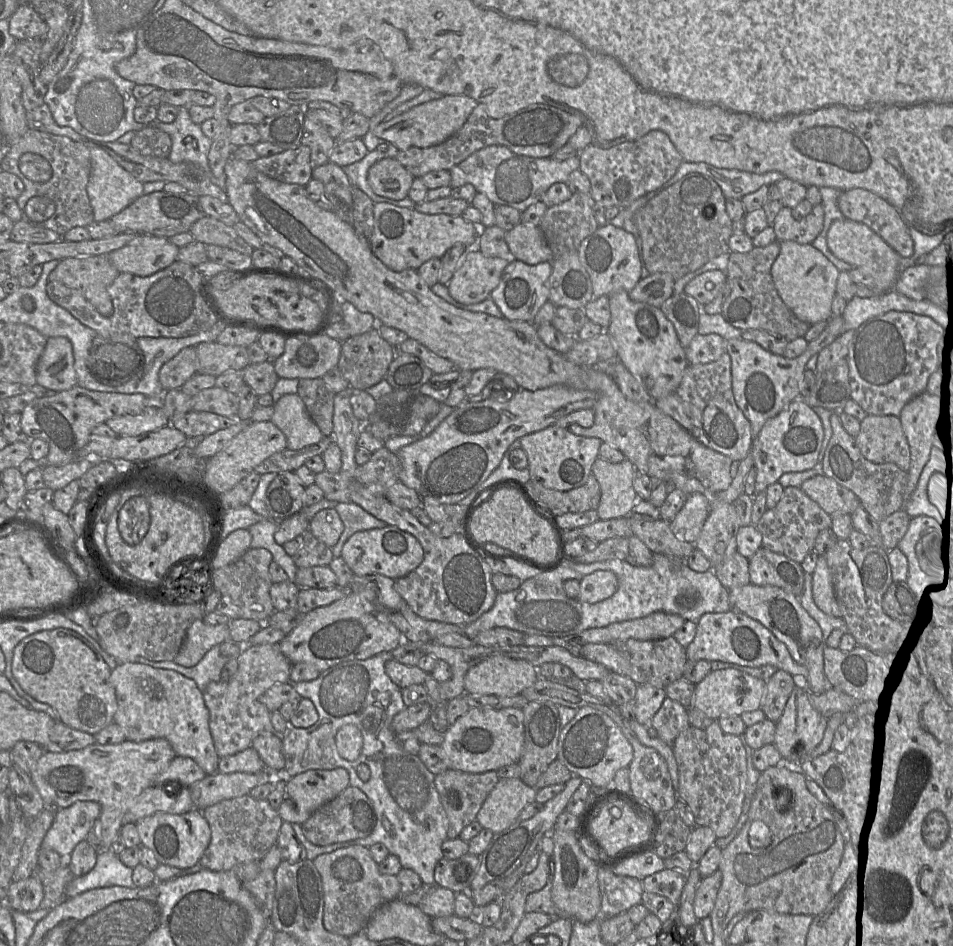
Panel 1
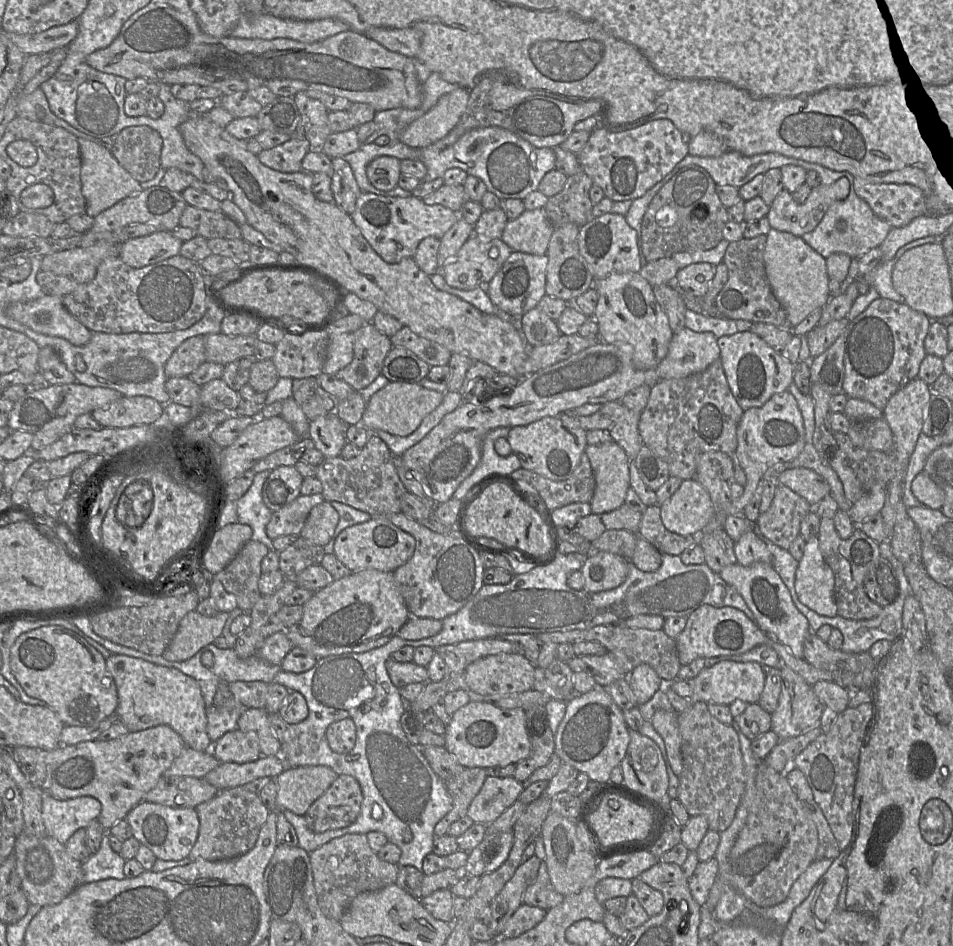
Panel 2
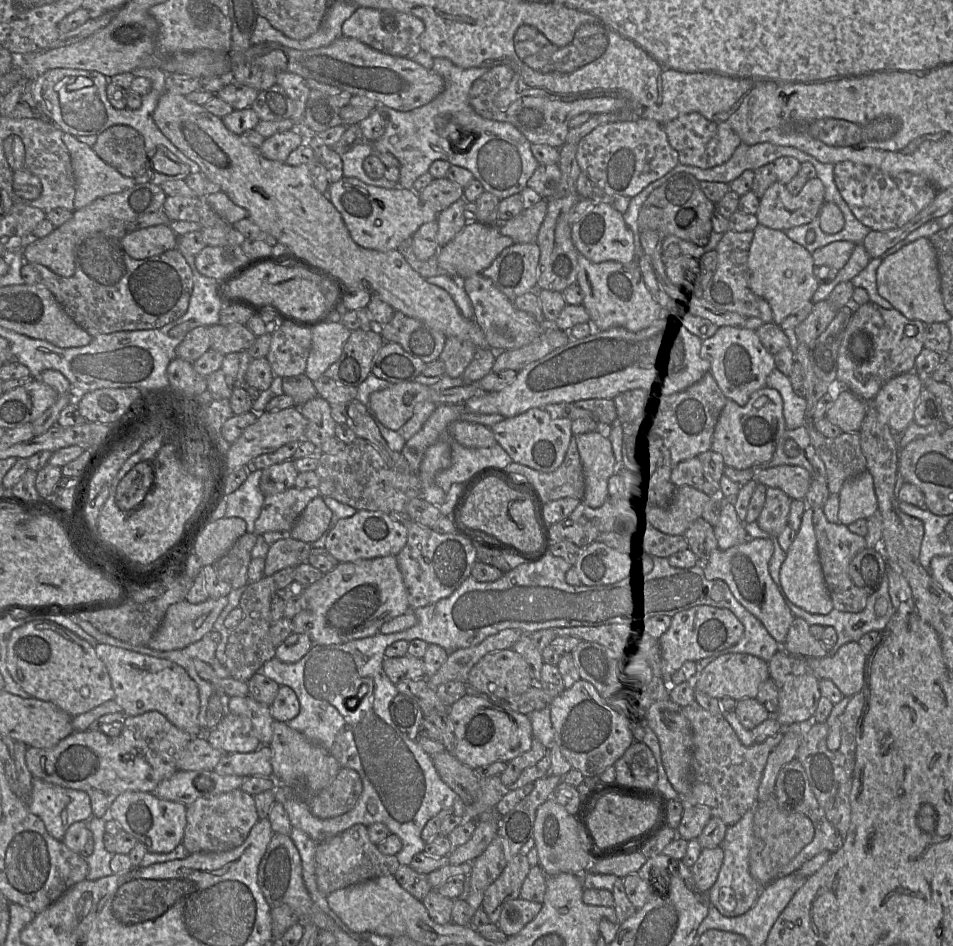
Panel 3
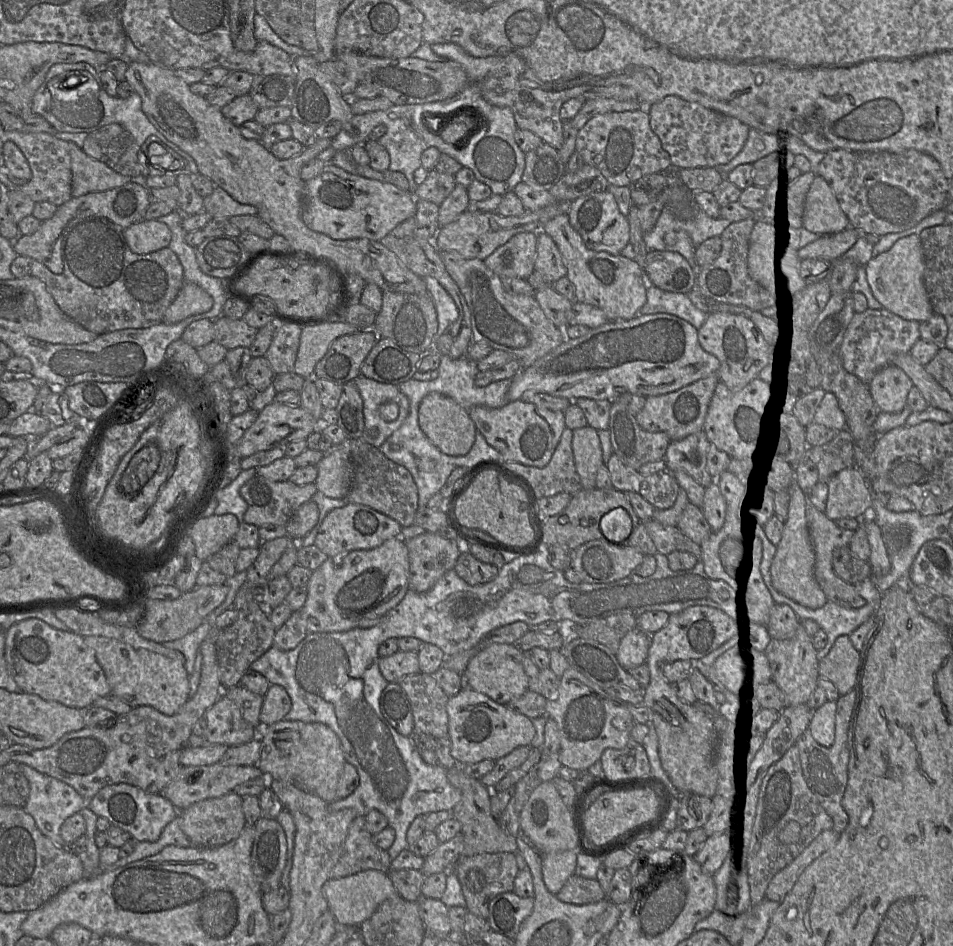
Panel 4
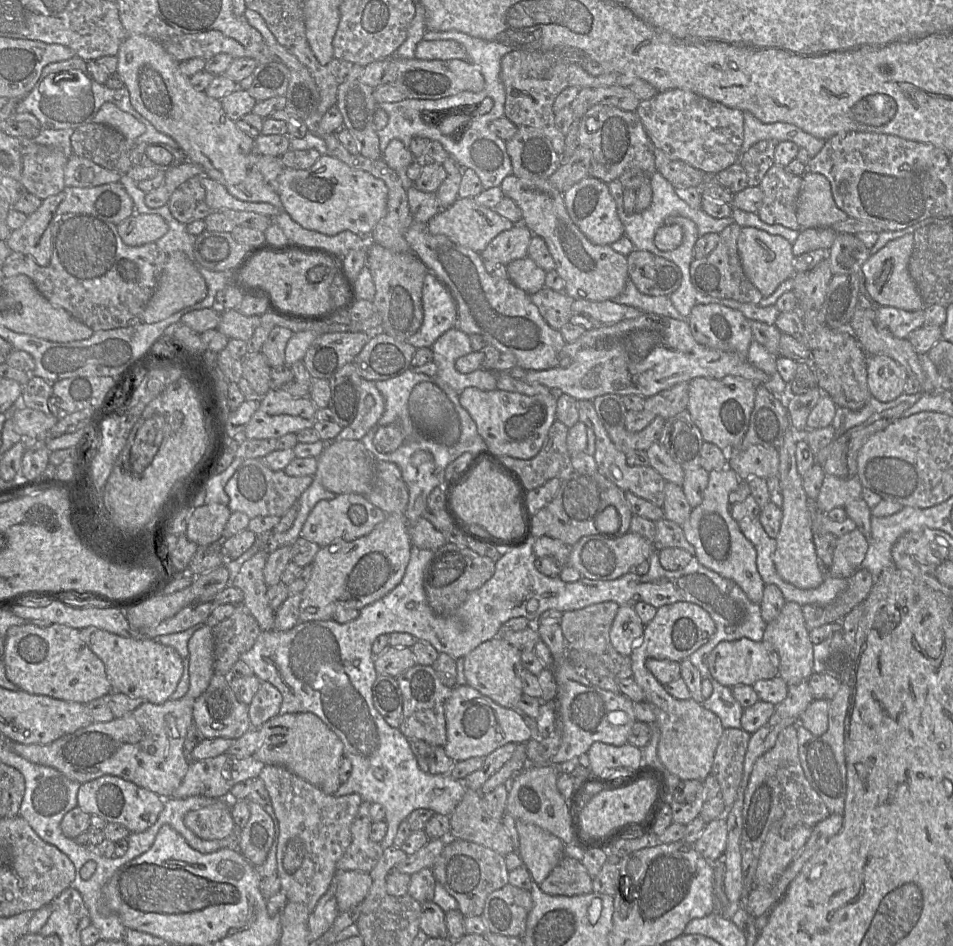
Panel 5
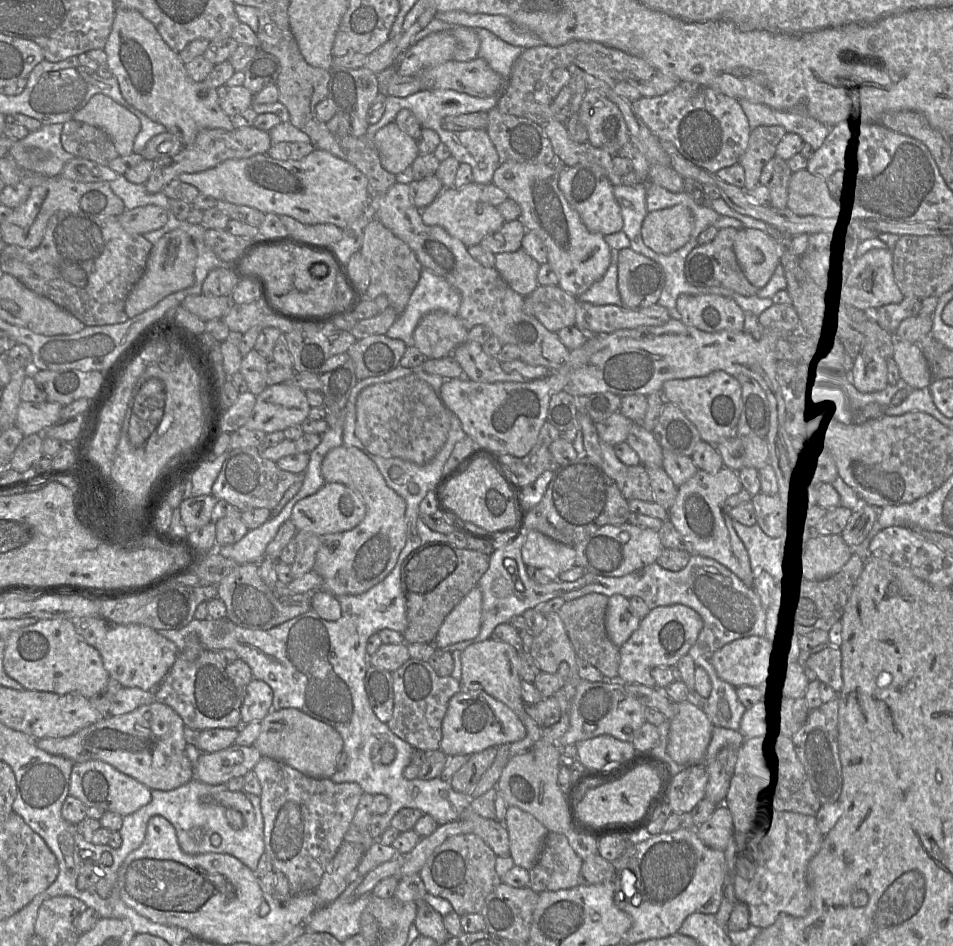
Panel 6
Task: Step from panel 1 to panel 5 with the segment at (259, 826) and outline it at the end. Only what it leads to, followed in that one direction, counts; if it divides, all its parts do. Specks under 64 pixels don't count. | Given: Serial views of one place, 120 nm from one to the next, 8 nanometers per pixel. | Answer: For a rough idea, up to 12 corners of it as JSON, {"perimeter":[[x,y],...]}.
{"perimeter":[[229,797],[189,811],[184,824],[204,840],[236,829]]}

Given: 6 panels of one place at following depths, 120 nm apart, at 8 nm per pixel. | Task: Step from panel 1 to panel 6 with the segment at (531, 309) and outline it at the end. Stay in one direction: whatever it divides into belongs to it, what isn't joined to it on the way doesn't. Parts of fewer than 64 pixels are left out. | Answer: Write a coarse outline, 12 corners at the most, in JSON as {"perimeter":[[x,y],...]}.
{"perimeter":[[519,219],[506,221],[480,244],[494,255],[522,248]]}

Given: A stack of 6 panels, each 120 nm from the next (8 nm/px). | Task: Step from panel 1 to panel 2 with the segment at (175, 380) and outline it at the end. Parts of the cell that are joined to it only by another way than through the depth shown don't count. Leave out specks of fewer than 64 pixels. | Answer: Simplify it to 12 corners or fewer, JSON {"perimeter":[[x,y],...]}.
{"perimeter":[[203,336],[186,339],[165,364],[188,377],[206,361]]}

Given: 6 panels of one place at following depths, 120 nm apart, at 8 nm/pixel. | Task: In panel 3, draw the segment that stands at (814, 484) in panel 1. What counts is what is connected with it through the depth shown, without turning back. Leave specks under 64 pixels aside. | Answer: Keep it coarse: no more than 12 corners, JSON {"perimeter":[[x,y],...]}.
{"perimeter":[[803,467],[757,470],[753,481],[803,500],[812,477]]}

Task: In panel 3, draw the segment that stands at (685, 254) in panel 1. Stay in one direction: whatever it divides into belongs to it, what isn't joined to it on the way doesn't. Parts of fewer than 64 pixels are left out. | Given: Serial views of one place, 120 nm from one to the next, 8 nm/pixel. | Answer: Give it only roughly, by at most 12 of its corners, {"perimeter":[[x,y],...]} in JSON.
{"perimeter":[[676,173],[653,190],[640,232],[705,246],[716,204]]}

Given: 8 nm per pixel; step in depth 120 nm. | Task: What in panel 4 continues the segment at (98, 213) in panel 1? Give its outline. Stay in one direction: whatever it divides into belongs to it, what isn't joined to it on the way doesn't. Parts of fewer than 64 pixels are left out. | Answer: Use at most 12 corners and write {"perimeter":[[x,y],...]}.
{"perimeter":[[75,143],[71,155],[72,197],[131,182]]}

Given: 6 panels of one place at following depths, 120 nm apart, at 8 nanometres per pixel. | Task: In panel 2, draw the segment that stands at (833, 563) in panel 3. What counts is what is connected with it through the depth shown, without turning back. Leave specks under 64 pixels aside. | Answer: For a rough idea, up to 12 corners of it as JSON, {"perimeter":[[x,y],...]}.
{"perimeter":[[833,519],[820,520],[818,541],[834,575],[837,615],[879,616],[865,577],[879,545],[859,528],[848,539]]}

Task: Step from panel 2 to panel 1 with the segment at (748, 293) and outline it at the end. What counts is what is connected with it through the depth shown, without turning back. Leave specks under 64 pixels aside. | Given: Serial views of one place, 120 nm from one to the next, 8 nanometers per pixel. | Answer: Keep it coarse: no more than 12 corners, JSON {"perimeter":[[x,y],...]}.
{"perimeter":[[776,240],[730,253],[721,314],[791,342],[811,325],[777,292]]}

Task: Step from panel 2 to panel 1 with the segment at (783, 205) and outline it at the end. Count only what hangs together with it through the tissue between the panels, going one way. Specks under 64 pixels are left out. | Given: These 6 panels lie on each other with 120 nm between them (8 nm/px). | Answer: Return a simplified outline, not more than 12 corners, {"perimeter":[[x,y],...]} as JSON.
{"perimeter":[[822,203],[801,220],[784,206],[776,240],[812,244],[823,229]]}

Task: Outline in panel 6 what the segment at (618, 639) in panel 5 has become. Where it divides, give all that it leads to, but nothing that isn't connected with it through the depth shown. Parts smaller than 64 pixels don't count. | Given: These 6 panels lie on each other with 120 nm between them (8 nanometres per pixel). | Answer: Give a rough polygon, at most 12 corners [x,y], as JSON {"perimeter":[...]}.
{"perimeter":[[608,599],[605,630],[620,648],[640,618],[629,599]]}

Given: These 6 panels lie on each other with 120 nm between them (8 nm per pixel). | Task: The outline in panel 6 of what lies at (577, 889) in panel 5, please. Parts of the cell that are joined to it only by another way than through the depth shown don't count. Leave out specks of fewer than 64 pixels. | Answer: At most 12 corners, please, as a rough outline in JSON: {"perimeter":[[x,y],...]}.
{"perimeter":[[549,832],[529,887],[580,885],[582,863],[565,834]]}

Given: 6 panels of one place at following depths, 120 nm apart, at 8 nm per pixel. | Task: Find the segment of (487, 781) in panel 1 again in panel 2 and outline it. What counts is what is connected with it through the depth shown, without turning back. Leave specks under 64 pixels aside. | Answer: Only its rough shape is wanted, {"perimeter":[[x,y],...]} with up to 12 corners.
{"perimeter":[[465,768],[444,782],[452,808],[435,825],[435,837],[467,816],[486,778],[483,768]]}

